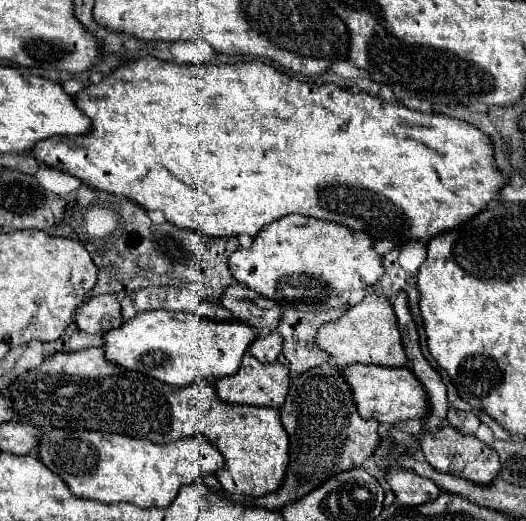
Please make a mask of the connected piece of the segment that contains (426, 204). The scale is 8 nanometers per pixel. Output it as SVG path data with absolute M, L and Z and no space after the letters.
M156 57L138 59L136 63L122 65L110 75L102 79L98 85L86 87L82 93L76 95L76 105L92 119L92 131L84 137L52 137L36 143L32 155L64 173L70 173L88 185L108 191L114 195L126 195L142 205L146 211L162 211L166 221L178 225L180 228L200 231L208 237L236 237L236 235L250 235L254 237L264 225L290 215L302 213L316 219L326 219L340 223L344 227L352 227L356 231L364 231L372 239L388 239L394 245L402 247L408 241L428 241L444 231L450 231L480 211L488 207L490 201L498 201L500 189L506 187L508 179L500 173L494 161L494 143L492 139L482 133L478 127L454 119L448 115L428 115L416 109L408 109L402 103L382 101L368 93L348 93L346 89L324 83L304 83L288 77L286 73L262 63L236 63L236 65L178 65L170 61L160 61Z

